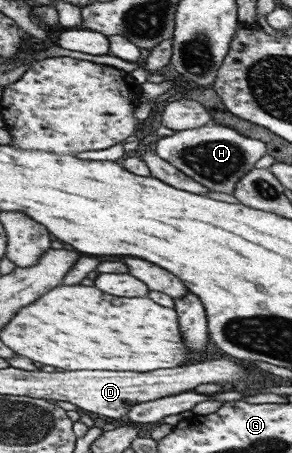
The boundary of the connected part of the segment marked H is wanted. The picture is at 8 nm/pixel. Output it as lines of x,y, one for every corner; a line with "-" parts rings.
210,123
175,131
170,137
163,137
156,142
155,153
209,191
226,191
228,195
232,195
240,178
254,169
254,163
266,155
266,145
262,141
244,137
242,134
234,128

